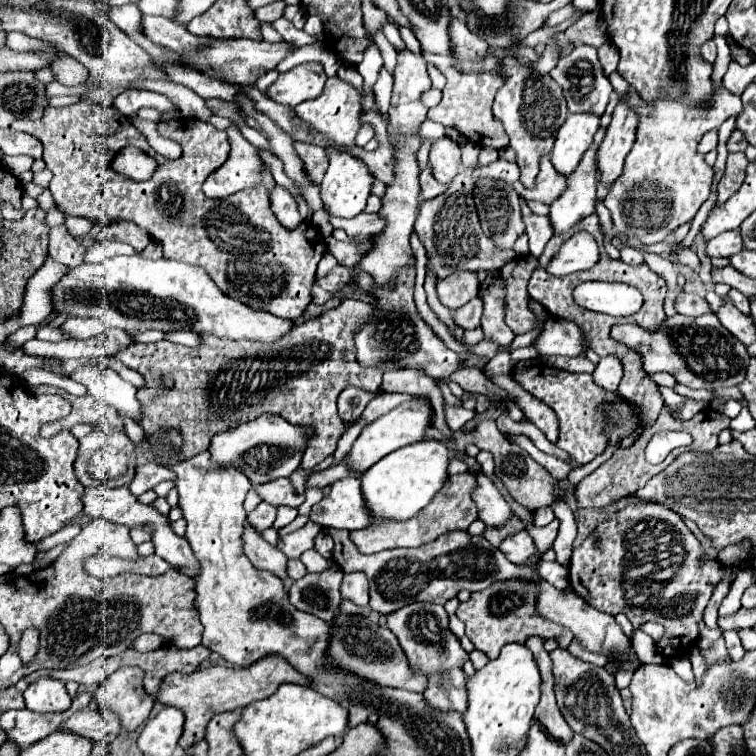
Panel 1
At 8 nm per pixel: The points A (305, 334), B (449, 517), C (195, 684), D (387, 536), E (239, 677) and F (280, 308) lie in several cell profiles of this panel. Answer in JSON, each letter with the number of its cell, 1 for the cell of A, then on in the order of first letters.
{"A":1,"B":2,"C":3,"D":2,"E":3,"F":4}

